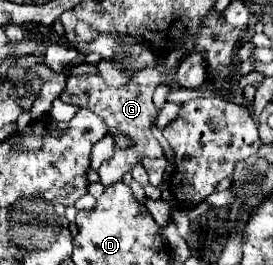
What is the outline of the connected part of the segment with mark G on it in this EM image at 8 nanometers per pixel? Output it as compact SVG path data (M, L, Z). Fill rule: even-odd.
M145 68L139 70L132 78L121 88L109 88L101 82L101 78L97 78L97 74L79 74L79 76L69 76L67 84L61 92L61 100L65 104L73 104L77 108L89 108L93 110L99 118L103 118L103 122L109 128L117 128L123 134L127 134L133 144L127 148L113 148L113 156L109 160L105 160L99 168L99 182L107 188L115 182L121 182L121 178L131 172L131 168L135 164L141 164L143 158L163 158L163 148L161 144L153 138L151 128L157 120L157 108L153 104L153 92L158 85L165 82L165 75L158 68Z

